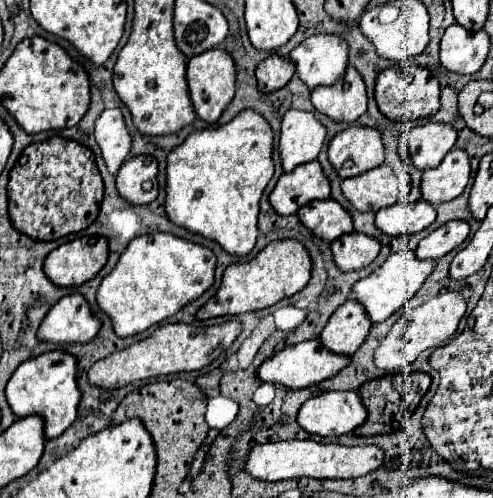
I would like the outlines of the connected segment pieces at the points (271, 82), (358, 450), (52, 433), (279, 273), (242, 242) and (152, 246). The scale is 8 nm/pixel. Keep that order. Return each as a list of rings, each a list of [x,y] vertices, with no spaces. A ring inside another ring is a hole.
[[[269,56],[257,66],[257,82],[261,90],[279,90],[283,88],[295,74],[295,64],[287,56]]]
[[[287,440],[287,442],[267,442],[251,450],[245,470],[267,482],[287,480],[287,478],[359,478],[383,466],[385,452],[379,446],[341,446],[323,444],[315,440]]]
[[[45,352],[37,358],[29,358],[29,362],[23,362],[7,386],[7,400],[11,404],[11,410],[23,418],[37,414],[45,418],[45,436],[55,438],[63,434],[77,418],[77,408],[81,402],[81,390],[77,386],[77,366],[79,360],[65,352]]]
[[[293,238],[273,240],[253,260],[231,264],[225,270],[221,288],[197,312],[197,318],[207,320],[207,318],[217,318],[217,316],[237,316],[237,314],[269,308],[277,304],[279,300],[289,298],[297,294],[299,290],[303,290],[307,282],[311,280],[311,266],[313,266],[311,256],[299,240],[293,240]]]
[[[241,110],[233,122],[223,126],[195,130],[167,158],[167,216],[171,222],[219,242],[229,254],[245,256],[257,240],[257,216],[263,190],[275,174],[273,130],[257,110]]]
[[[169,232],[145,234],[129,242],[115,270],[103,278],[97,290],[97,304],[111,316],[113,330],[121,338],[135,336],[203,296],[215,282],[215,266],[217,256],[201,244]]]

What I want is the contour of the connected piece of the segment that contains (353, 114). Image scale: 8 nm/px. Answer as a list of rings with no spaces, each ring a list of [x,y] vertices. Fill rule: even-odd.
[[[347,66],[345,76],[333,86],[317,86],[311,92],[311,102],[335,122],[355,122],[367,112],[365,82],[353,66]]]

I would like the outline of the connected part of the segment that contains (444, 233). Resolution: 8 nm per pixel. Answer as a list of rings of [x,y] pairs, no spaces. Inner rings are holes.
[[[451,220],[429,236],[425,236],[417,246],[417,256],[421,260],[439,260],[469,236],[469,224],[465,220]]]

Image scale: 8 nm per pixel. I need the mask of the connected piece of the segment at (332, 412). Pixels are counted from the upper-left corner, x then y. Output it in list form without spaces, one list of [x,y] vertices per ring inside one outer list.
[[[321,392],[299,410],[299,426],[317,436],[343,436],[361,426],[367,408],[357,392]]]

